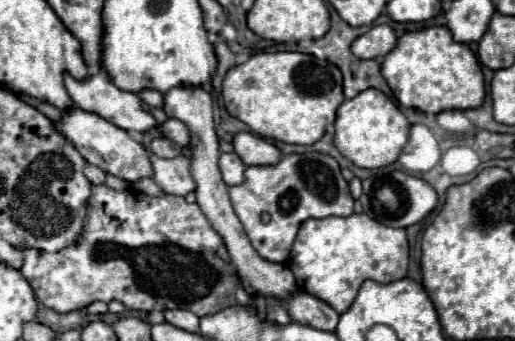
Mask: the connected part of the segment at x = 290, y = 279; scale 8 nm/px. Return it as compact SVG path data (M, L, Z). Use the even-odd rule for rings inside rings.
M173 88L173 90L165 92L163 110L167 112L167 116L177 118L183 124L187 124L187 128L191 130L191 152L193 152L191 174L197 182L197 188L195 188L197 204L201 206L203 214L209 218L211 226L221 234L221 238L223 238L223 242L229 250L231 264L237 268L239 278L245 284L249 284L263 298L277 298L279 302L285 304L285 298L289 298L289 294L293 294L293 290L299 290L293 272L285 264L263 260L253 250L253 246L251 246L251 242L249 242L249 238L247 238L231 202L229 202L229 186L223 182L219 166L217 166L217 162L219 162L219 140L217 140L217 134L215 134L211 94L203 88Z

